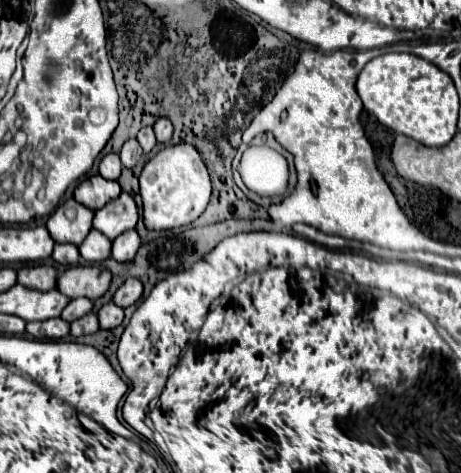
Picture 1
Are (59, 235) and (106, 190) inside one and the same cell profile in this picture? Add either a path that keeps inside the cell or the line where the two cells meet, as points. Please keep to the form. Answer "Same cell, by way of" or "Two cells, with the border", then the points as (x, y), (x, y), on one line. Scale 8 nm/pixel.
Two cells, with the border (73, 198), (78, 203), (80, 203), (80, 205), (84, 205), (84, 207), (87, 207), (88, 209), (91, 209), (94, 212)

